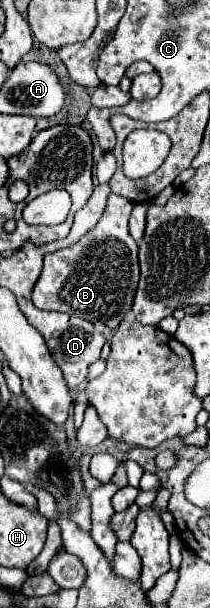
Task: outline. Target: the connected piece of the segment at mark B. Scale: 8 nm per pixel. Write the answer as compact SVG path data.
M110 193L102 219L78 243L48 253L44 257L42 275L34 287L32 301L38 309L62 311L86 321L102 321L108 327L118 327L132 307L138 287L138 245L128 233L128 217L132 203L116 193Z

